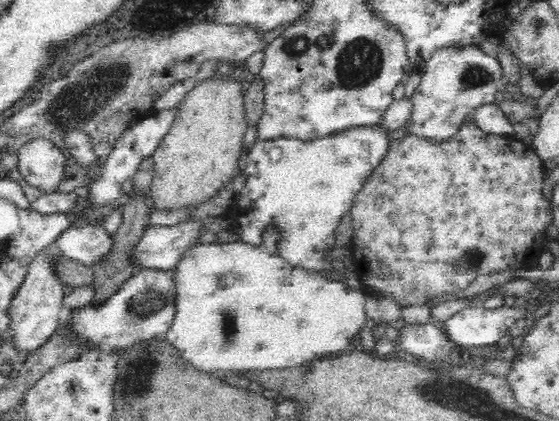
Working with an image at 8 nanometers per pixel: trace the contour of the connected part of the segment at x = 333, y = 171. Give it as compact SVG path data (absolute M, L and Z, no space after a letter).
M378 124L369 127L350 128L314 140L302 140L294 137L282 137L272 140L256 140L248 150L245 162L240 168L245 175L246 186L235 194L228 217L232 225L229 232L238 236L242 243L262 246L264 232L278 230L278 254L287 263L307 271L316 271L326 278L340 276L334 258L332 246L338 242L336 230L344 215L350 214L354 200L368 178L386 156L390 142L388 131Z

